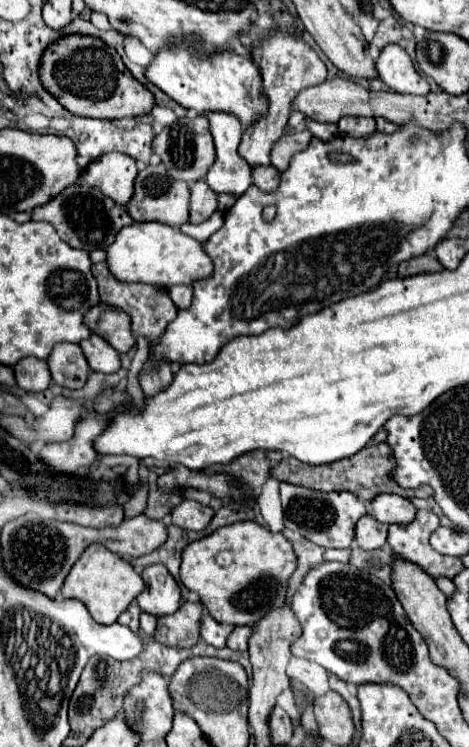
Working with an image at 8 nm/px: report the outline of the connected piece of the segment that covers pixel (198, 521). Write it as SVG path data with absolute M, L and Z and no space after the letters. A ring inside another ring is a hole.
M183 499L177 507L173 507L171 511L171 521L173 525L181 527L181 529L193 529L193 531L203 531L209 521L213 519L215 511L211 507L205 507L197 501L191 499Z

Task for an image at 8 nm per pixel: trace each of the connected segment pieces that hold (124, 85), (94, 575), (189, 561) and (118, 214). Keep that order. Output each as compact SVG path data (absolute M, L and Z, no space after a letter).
M65 35L51 43L47 51L43 51L43 61L39 63L39 77L43 87L71 113L79 117L99 117L99 119L121 119L121 117L139 117L151 111L155 99L149 89L145 89L125 67L119 53L105 45L101 39L87 35Z
M89 545L83 555L77 559L73 569L69 571L61 595L65 599L79 599L91 617L101 625L111 625L117 621L117 617L129 607L129 603L145 589L145 583L139 573L133 571L133 567L121 559L119 555L111 553L105 545Z
M241 521L233 525L225 525L211 535L189 543L183 549L181 561L181 581L187 589L195 591L201 597L201 603L207 607L211 617L225 625L255 625L269 609L281 607L285 603L287 579L295 571L295 553L291 543L283 537L283 533L271 533L269 529L253 523Z
M75 183L75 185L67 187L65 191L61 191L59 195L55 195L55 199L51 199L49 203L35 207L31 211L31 219L51 223L55 227L57 235L65 243L69 243L71 247L77 247L77 249L85 249L85 251L107 249L115 241L115 235L123 227L133 223L133 219L127 215L123 205L113 203L101 191L87 187L83 183Z

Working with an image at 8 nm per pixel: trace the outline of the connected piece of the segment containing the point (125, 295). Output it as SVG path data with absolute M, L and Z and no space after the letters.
M95 263L91 267L91 271L93 271L93 277L97 279L97 285L99 285L101 303L123 309L131 317L131 333L133 333L133 337L141 335L141 337L145 337L149 341L149 347L153 347L159 341L159 337L163 335L163 331L167 329L167 325L175 319L177 311L179 311L175 307L175 303L171 301L171 297L167 293L167 287L163 287L163 285L143 285L143 283L135 283L135 285L119 283L109 273L107 263Z

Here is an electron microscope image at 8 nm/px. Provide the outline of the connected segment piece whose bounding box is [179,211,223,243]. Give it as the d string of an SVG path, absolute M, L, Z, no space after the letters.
M215 211L207 221L197 223L197 225L193 225L193 223L183 223L179 229L181 229L183 233L187 233L189 237L197 239L199 243L205 243L221 225L223 225L223 211Z

